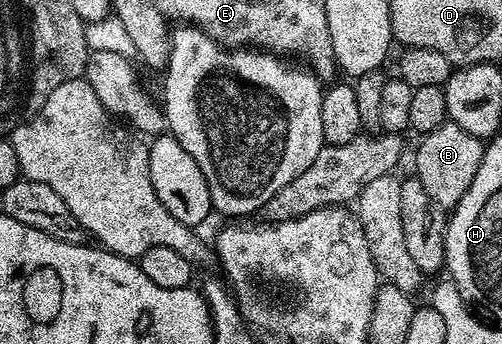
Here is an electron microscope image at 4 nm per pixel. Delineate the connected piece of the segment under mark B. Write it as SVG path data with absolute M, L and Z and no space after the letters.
M445 120L436 130L422 134L419 150L415 153L414 176L433 199L433 203L444 211L454 209L455 205L469 191L469 183L473 183L473 175L477 175L477 167L481 167L481 159L485 148L484 142L478 137L469 135L457 127L457 123Z

